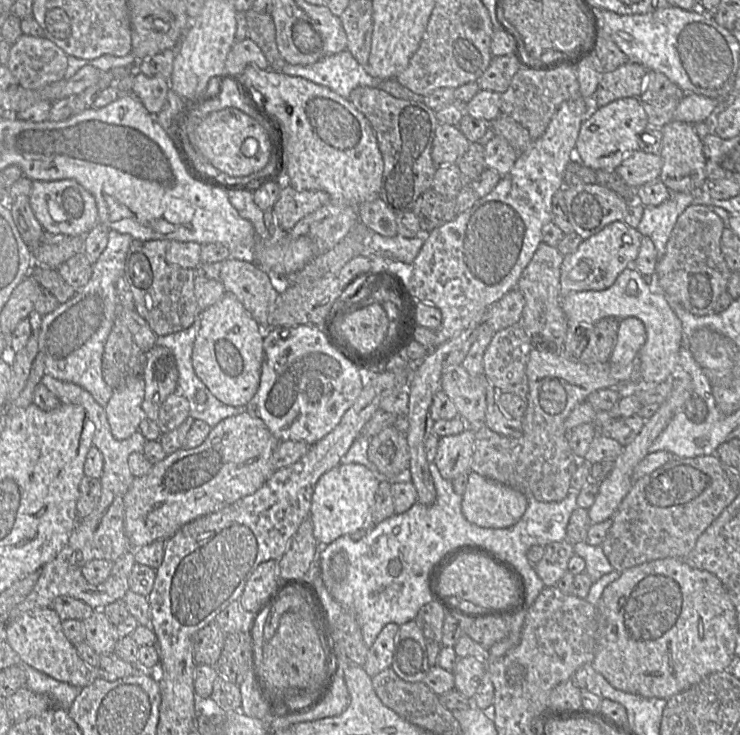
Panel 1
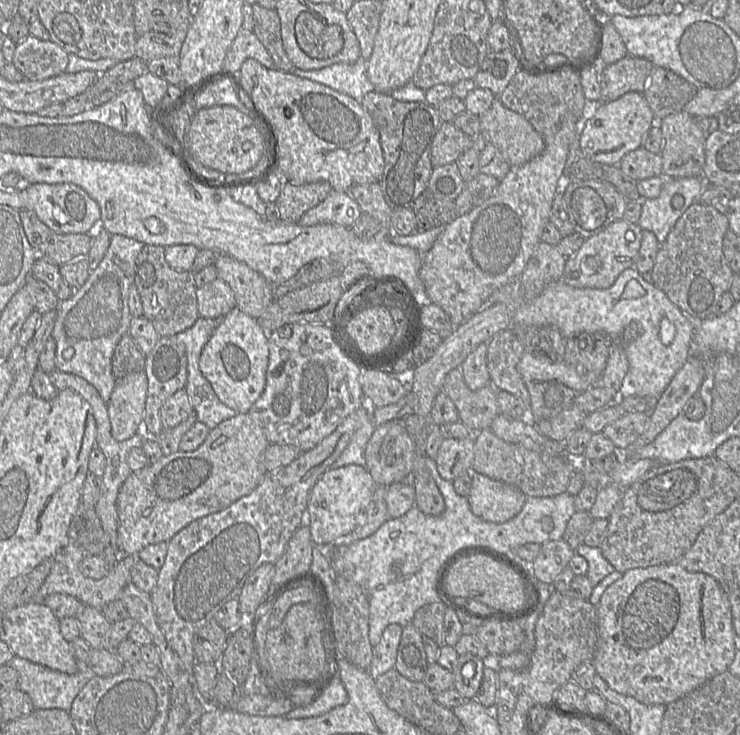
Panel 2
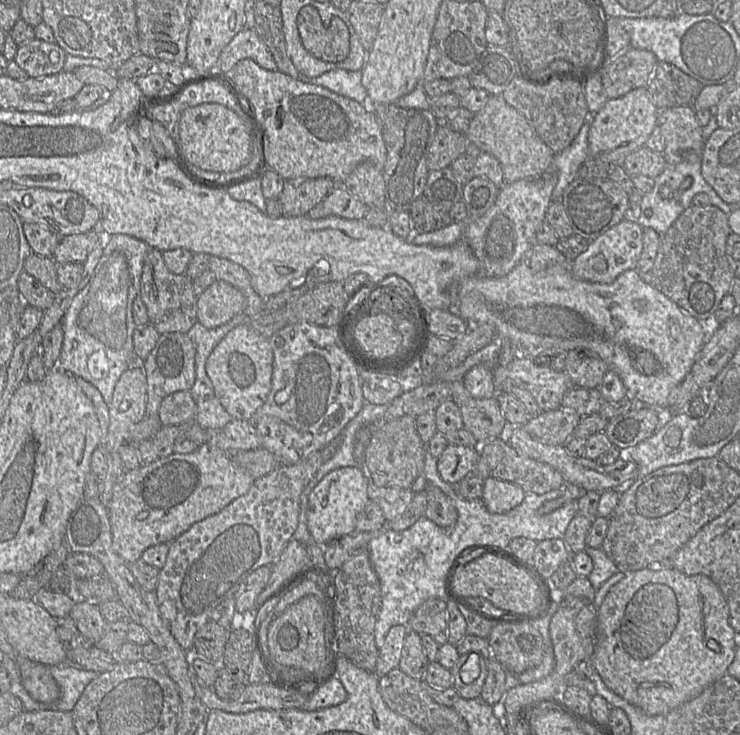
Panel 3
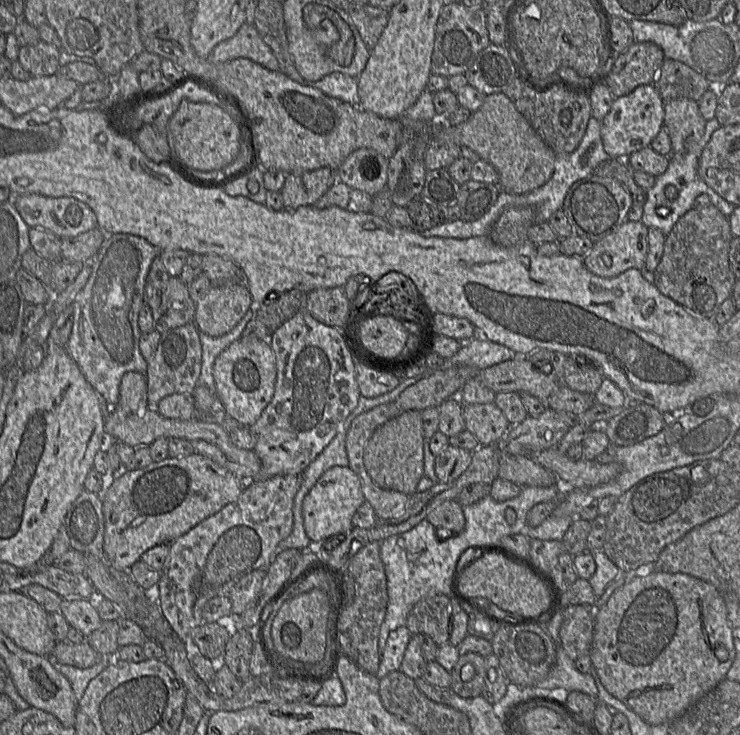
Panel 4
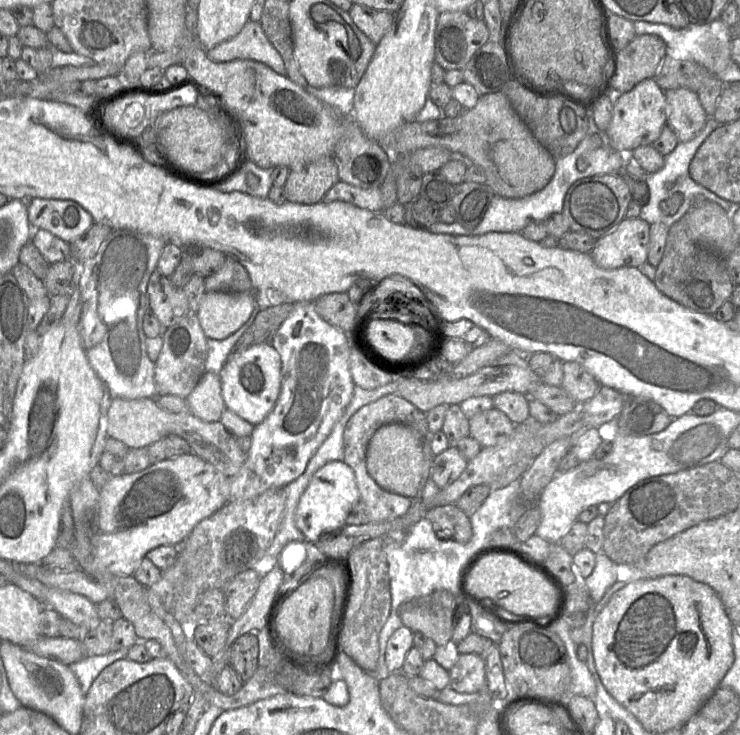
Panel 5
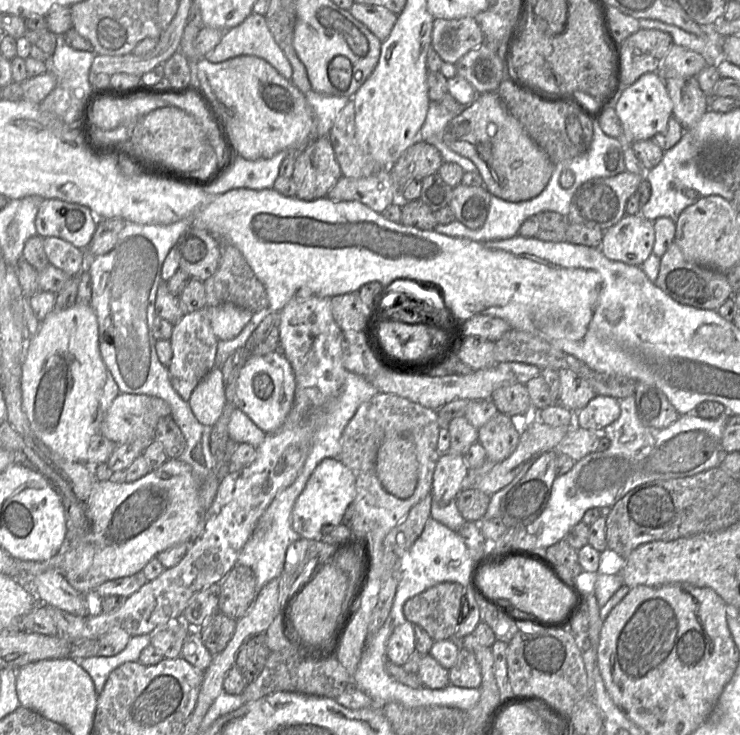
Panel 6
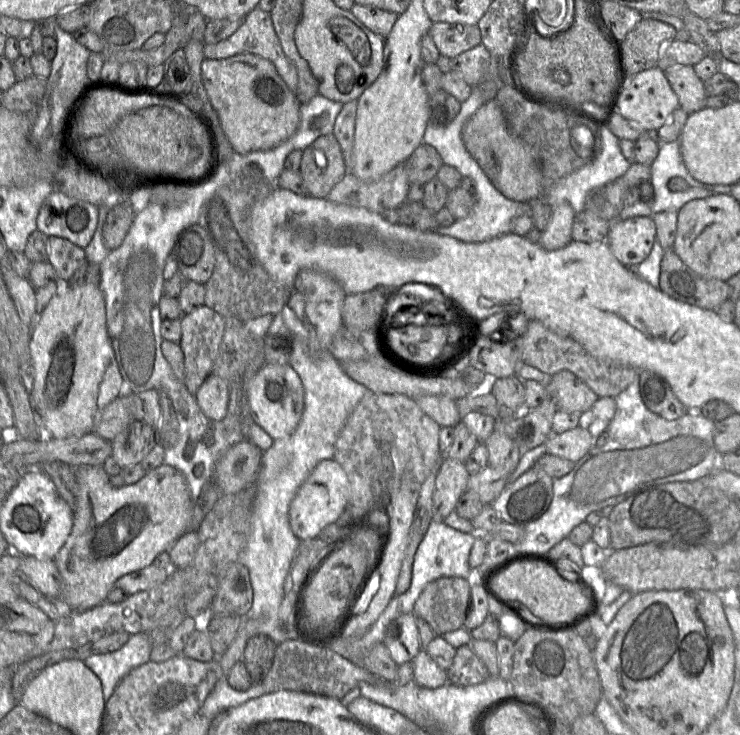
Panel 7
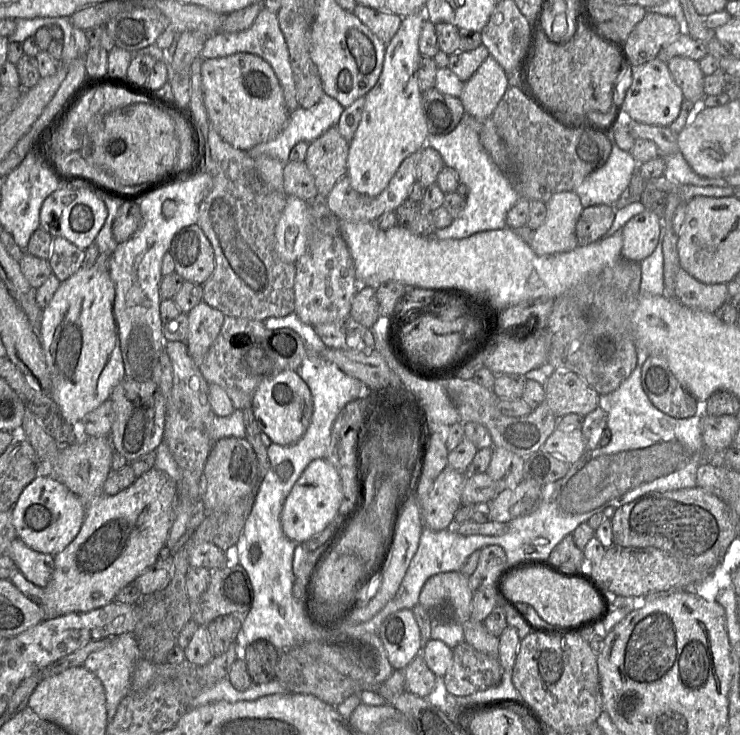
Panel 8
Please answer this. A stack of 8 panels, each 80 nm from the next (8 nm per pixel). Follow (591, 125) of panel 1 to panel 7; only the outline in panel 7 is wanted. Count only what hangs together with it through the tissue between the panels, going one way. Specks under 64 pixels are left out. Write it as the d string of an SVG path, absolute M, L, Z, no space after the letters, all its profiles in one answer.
M656 65L630 77L620 95L616 113L638 123L646 132L655 133L668 122L678 107L679 99L671 88L665 71Z

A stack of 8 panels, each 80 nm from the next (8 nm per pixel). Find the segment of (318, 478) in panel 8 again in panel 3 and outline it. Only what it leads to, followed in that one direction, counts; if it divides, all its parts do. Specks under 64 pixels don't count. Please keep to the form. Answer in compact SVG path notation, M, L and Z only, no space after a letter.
M343 467L329 472L315 486L308 499L307 526L313 542L327 545L352 534L357 517L368 502L368 481L359 467Z

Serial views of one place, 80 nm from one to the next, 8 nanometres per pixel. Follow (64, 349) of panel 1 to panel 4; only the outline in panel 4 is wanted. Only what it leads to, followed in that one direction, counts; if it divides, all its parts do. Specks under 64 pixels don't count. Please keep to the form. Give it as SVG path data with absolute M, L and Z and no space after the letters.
M125 233L105 235L101 248L91 259L92 272L88 281L73 302L73 325L66 350L87 381L105 398L109 406L118 403L121 379L126 372L147 373L148 362L139 348L142 333L138 317L144 304L146 277L152 261L158 255L160 256L160 250L142 237Z

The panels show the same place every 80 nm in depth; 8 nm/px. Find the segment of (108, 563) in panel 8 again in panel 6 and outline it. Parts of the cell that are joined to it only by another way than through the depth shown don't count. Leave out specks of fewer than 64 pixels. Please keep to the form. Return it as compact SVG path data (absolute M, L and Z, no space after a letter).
M167 459L160 467L150 470L134 482L114 483L96 481L84 504L86 529L60 547L60 571L77 592L91 599L92 592L104 582L132 576L160 552L181 543L187 543L196 531L203 515L199 502L199 485L190 465L180 459Z

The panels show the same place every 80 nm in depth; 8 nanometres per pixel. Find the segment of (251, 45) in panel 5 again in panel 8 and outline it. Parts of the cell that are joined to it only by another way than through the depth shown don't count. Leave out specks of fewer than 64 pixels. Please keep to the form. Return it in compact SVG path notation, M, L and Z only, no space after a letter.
M262 8L253 24L248 29L236 33L218 32L208 37L202 49L201 57L203 59L211 59L229 56L235 53L251 53L267 61L281 84L289 114L298 108L299 104L296 98L293 71L289 61L287 45L279 27L277 13Z

